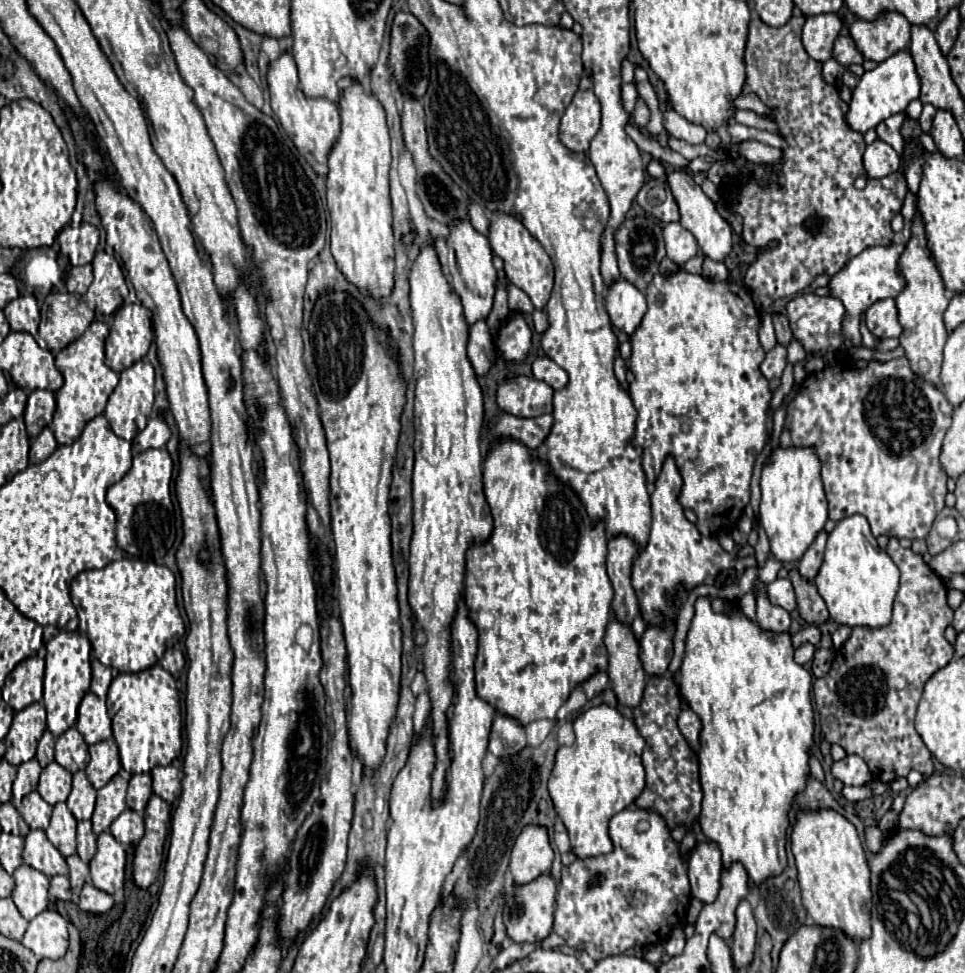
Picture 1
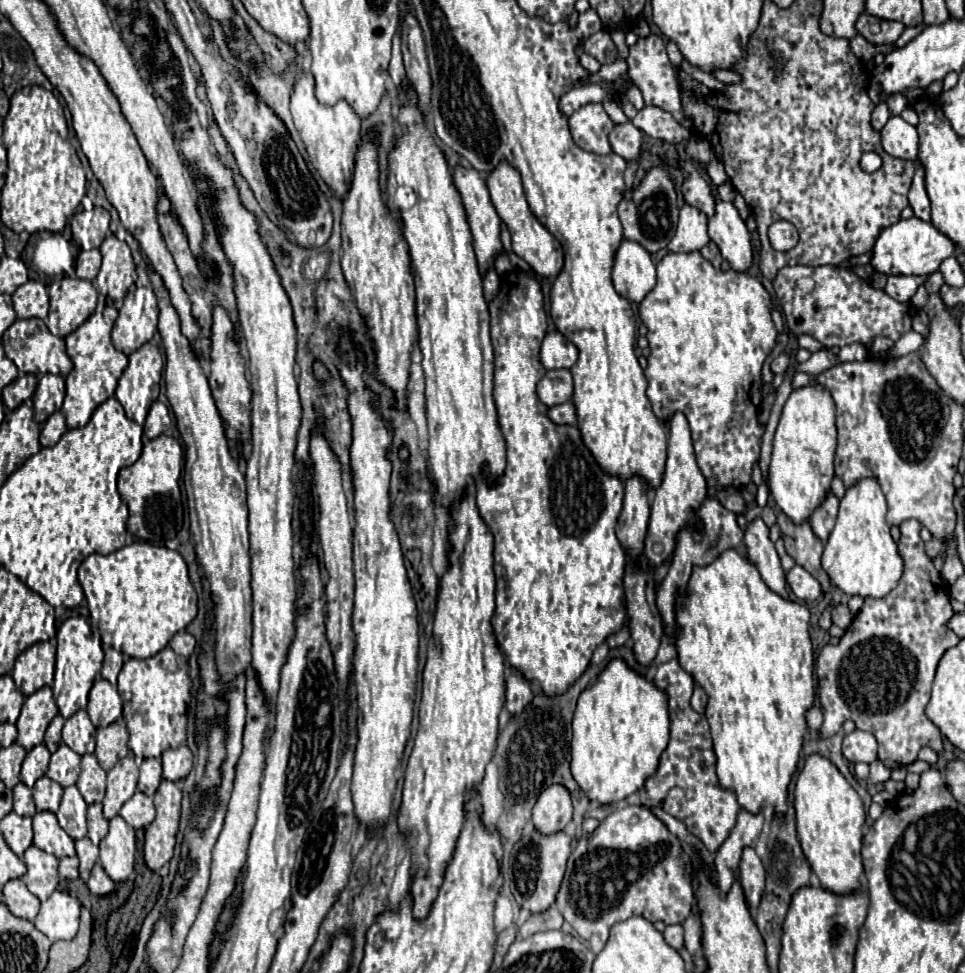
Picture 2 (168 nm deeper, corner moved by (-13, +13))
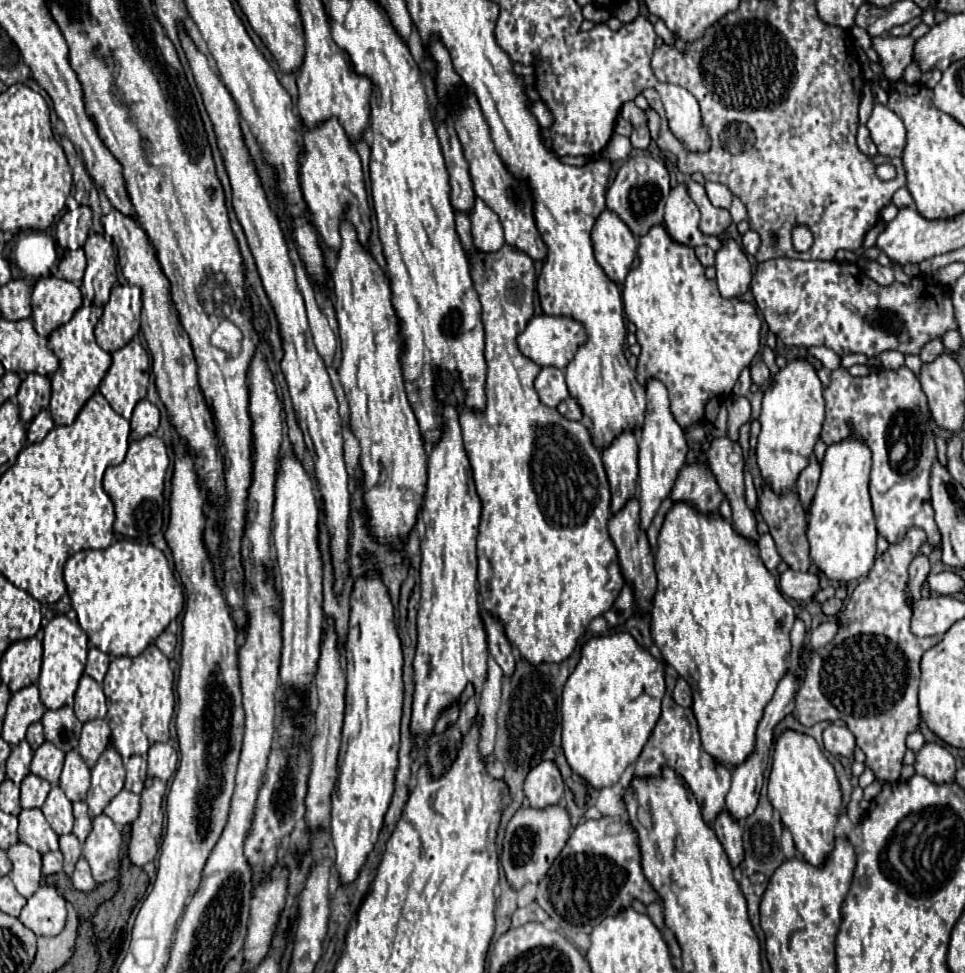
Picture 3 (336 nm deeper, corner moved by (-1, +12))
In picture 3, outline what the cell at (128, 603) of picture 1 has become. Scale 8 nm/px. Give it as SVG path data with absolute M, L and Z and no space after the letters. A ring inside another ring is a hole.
M116 541L104 551L86 549L74 553L64 565L64 581L77 620L86 631L90 647L104 649L104 653L136 657L140 655L185 606L183 586L174 579L174 573L160 549L154 545L134 543L134 541Z

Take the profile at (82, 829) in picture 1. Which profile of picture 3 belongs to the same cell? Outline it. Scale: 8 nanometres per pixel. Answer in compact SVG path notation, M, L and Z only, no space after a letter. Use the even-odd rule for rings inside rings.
M84 801L74 803L74 829L72 833L78 837L80 843L84 843L84 839L88 837L88 833L92 831L92 819L88 817L88 805Z

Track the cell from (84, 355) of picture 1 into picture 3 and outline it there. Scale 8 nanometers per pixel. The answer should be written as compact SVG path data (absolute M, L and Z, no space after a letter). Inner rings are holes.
M84 298L82 306L74 317L62 325L60 329L52 331L48 337L50 349L60 359L58 371L52 375L52 399L50 399L50 413L54 425L72 425L84 403L94 395L102 377L110 367L110 353L98 347L94 335L94 327L100 319L103 309L96 307L91 300Z

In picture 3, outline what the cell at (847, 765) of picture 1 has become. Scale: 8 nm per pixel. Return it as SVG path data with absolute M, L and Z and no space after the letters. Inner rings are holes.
M828 725L822 733L824 737L824 747L832 753L832 755L844 755L844 757L852 757L852 749L856 745L854 735L850 733L848 727L842 725Z

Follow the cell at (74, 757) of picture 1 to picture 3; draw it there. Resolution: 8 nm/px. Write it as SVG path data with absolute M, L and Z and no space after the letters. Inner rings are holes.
M64 705L64 709L56 709L56 711L48 709L44 713L44 717L40 719L40 723L44 725L46 741L54 743L64 753L78 747L78 737L80 737L80 731L82 731L82 723L76 719L72 707Z

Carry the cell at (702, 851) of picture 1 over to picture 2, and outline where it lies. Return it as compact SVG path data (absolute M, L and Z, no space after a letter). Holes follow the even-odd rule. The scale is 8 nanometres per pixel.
M676 658L658 666L654 684L668 696L670 714L670 742L660 756L660 766L652 778L646 780L640 794L642 806L656 806L674 818L682 820L688 830L698 836L708 852L718 852L720 844L728 838L728 832L736 826L740 804L732 790L722 790L716 776L716 756L712 750L712 738L706 716L690 708L694 690L694 678L678 664Z

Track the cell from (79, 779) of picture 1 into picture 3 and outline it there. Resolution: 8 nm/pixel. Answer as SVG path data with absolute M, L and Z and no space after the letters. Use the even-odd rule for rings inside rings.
M68 751L64 769L60 775L60 789L70 801L84 801L90 787L90 769L78 755L78 751Z

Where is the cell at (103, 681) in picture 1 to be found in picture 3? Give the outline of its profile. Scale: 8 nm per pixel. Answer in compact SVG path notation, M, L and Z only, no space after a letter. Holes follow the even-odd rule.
M92 647L88 651L88 663L86 663L86 675L90 675L92 679L96 679L98 683L102 683L106 671L108 671L108 663L110 663L110 657L108 653L102 653L100 649Z

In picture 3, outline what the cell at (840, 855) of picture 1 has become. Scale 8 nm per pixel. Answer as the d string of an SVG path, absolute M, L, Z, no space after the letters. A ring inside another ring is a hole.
M786 729L778 735L772 751L772 771L768 777L768 799L780 811L784 827L790 829L798 853L810 865L822 865L834 849L834 827L838 821L842 793L834 767L824 757L814 737Z

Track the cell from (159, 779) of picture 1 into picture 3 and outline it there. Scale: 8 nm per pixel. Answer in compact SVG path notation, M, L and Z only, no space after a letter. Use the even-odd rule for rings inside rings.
M156 743L148 749L148 775L168 781L176 771L178 755L168 743Z

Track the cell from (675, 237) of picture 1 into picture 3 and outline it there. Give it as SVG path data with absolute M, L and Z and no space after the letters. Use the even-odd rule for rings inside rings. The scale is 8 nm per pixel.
M678 183L676 187L670 189L670 197L666 201L666 211L664 211L666 231L674 241L684 243L688 247L708 245L714 251L720 249L720 239L704 235L698 229L698 221L700 221L700 211L696 203L690 199L686 183Z

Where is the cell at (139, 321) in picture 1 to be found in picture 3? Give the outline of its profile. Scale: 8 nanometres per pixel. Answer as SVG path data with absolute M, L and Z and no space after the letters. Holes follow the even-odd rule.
M129 284L114 285L110 301L104 305L104 313L94 327L98 345L108 353L122 349L140 331L141 309L140 288Z

